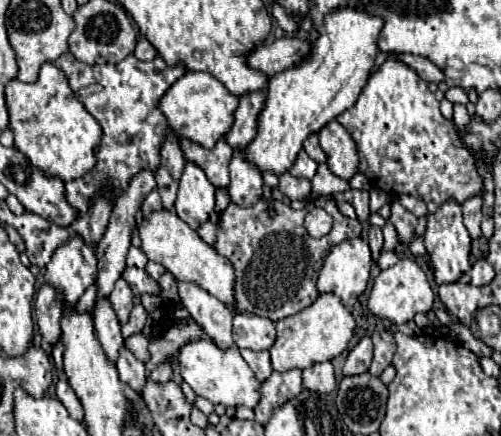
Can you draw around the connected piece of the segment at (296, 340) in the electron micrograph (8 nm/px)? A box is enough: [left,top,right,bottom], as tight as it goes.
[271,294,355,370]

